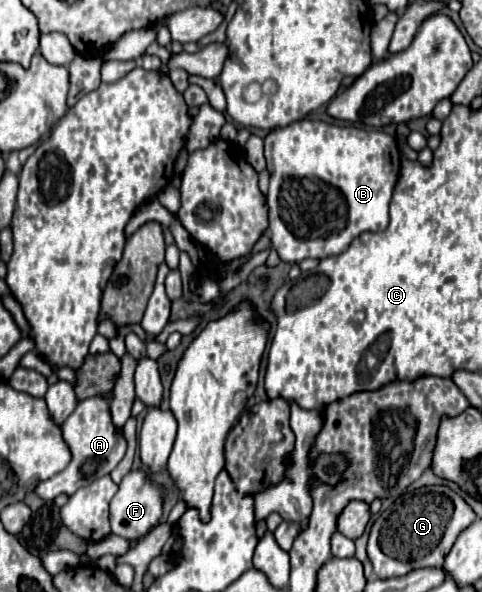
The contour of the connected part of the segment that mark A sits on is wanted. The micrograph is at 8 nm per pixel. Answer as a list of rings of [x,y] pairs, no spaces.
[[[94,396],[94,398],[86,398],[82,402],[78,402],[76,410],[66,418],[66,422],[62,424],[62,432],[64,432],[64,440],[70,446],[72,452],[72,460],[66,466],[66,470],[62,470],[60,474],[56,474],[54,478],[40,482],[36,486],[36,494],[44,500],[54,500],[60,494],[74,494],[76,490],[90,486],[96,478],[102,478],[104,474],[110,474],[118,462],[122,460],[122,456],[126,454],[126,438],[124,438],[124,430],[114,426],[112,422],[112,414],[110,414],[110,402]]]

